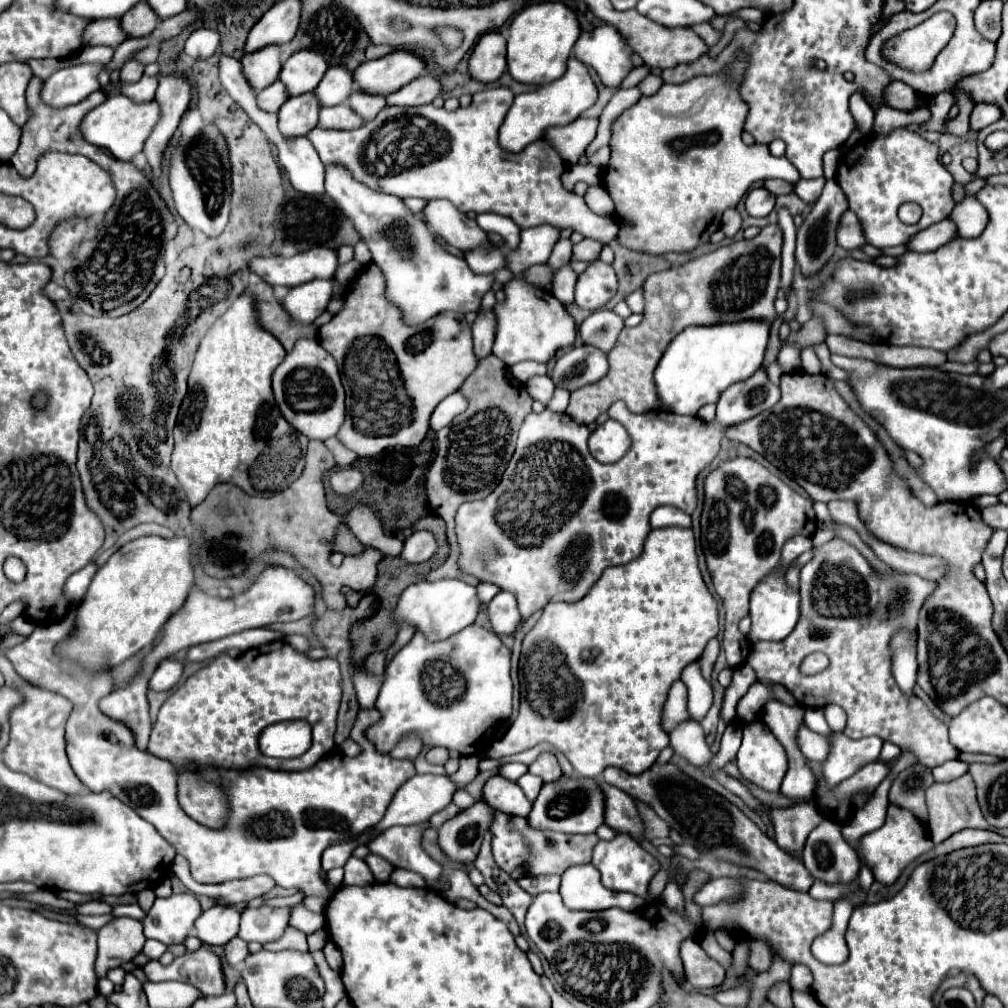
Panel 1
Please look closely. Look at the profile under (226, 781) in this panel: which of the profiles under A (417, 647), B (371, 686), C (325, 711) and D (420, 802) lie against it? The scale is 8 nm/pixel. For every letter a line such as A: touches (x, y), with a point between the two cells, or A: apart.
A: touches (369, 739)
B: touches (367, 709)
C: touches (264, 766)
D: touches (392, 798)

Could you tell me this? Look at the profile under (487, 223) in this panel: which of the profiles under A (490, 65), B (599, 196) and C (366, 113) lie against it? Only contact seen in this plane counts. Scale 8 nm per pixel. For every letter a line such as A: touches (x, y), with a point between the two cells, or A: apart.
A: apart
B: apart
C: apart

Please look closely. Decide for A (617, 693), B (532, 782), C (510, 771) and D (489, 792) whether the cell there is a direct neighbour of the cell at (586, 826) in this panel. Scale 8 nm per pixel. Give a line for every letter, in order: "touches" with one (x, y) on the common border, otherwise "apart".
A: touches (587, 777)
B: touches (538, 792)
C: apart
D: touches (530, 810)

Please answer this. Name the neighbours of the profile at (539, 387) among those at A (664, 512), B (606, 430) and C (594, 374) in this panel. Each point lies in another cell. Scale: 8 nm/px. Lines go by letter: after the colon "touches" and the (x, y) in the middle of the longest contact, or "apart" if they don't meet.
A: apart
B: apart
C: touches (552, 381)

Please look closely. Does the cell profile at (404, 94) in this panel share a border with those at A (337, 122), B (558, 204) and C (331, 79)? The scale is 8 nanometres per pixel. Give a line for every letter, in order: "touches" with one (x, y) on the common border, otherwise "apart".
A: apart
B: touches (407, 106)
C: apart

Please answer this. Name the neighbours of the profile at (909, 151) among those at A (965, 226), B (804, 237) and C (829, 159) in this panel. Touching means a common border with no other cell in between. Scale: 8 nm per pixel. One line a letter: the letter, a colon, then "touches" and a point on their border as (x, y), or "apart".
A: touches (951, 211)
B: touches (843, 192)
C: touches (837, 163)

